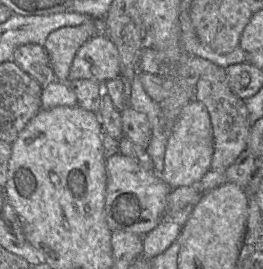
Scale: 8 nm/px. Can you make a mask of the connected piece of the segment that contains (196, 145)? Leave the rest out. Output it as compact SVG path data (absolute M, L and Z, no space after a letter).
M191 100L182 108L169 133L162 179L172 189L193 184L211 169L213 152L213 131L209 113L203 103Z

